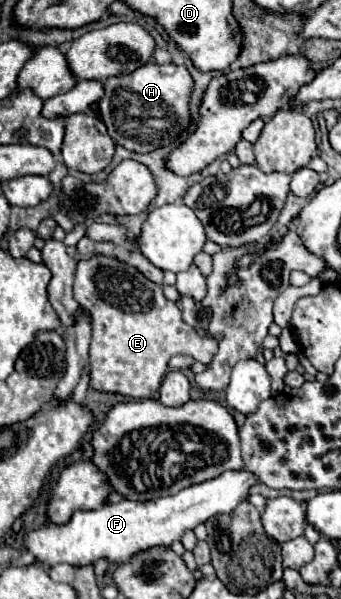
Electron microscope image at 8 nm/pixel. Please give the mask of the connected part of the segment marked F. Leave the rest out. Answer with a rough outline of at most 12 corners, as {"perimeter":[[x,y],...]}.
{"perimeter":[[245,469],[148,502],[46,524],[26,548],[50,566],[122,564],[232,512]]}

